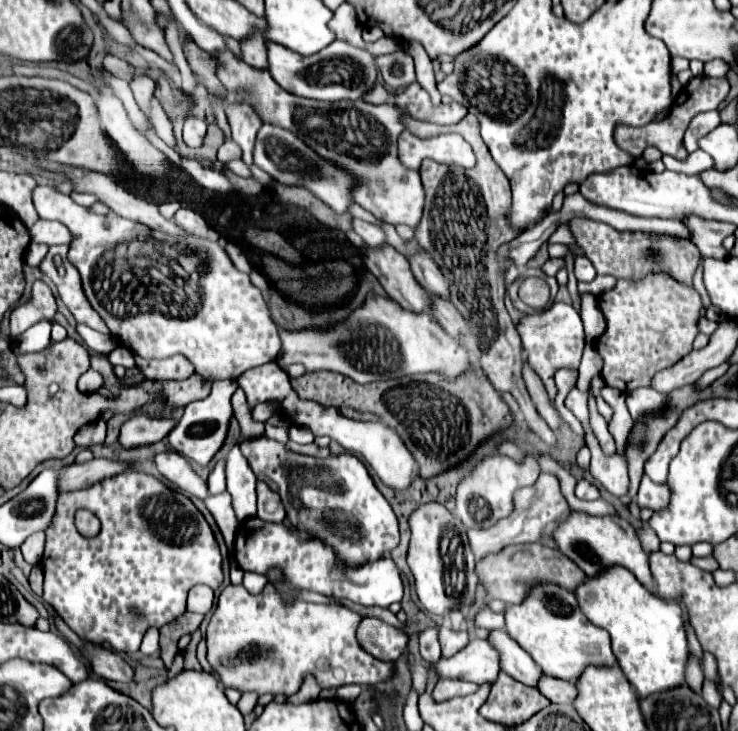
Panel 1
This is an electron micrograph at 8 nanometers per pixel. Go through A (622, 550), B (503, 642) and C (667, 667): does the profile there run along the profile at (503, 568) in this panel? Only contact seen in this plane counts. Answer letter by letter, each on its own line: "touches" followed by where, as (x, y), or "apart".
A: touches (573, 562)
B: apart
C: touches (581, 582)

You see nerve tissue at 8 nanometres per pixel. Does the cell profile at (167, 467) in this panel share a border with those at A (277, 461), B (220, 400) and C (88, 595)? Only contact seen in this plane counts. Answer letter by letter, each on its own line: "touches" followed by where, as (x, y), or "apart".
A: apart
B: touches (183, 455)
C: touches (173, 487)

